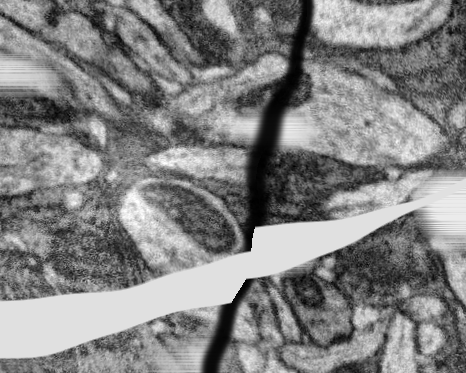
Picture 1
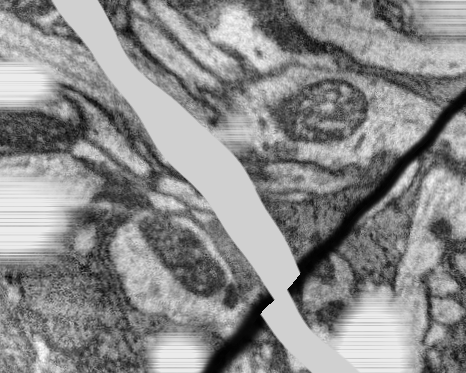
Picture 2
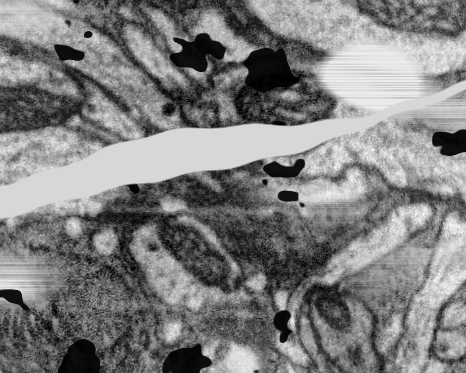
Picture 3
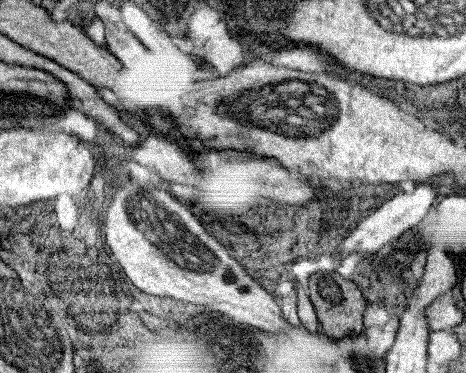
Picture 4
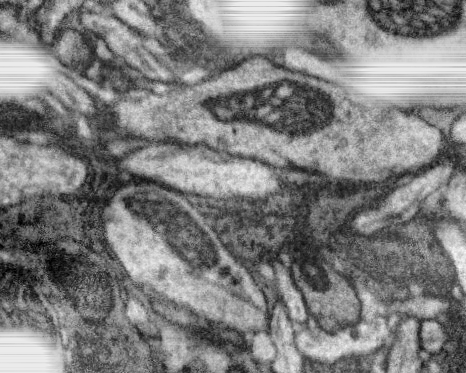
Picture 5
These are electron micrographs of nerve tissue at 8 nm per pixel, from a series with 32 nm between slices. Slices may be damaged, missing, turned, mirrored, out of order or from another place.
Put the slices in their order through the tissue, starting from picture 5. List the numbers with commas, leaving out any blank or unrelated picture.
5, 1, 4, 2, 3

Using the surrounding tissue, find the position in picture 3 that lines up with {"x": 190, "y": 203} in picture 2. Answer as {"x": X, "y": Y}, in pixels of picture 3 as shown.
{"x": 195, "y": 200}

